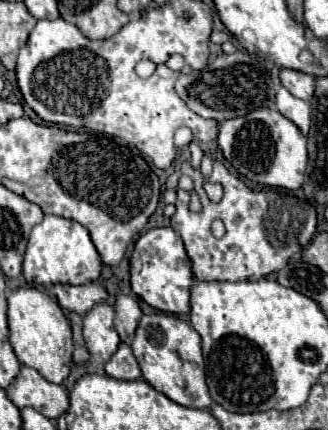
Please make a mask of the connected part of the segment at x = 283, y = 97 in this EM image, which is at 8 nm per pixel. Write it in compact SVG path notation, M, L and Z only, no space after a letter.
M282 86L276 94L276 108L280 110L280 114L290 118L304 134L308 134L308 126L310 126L310 104L308 102L300 100L300 98L294 98Z

